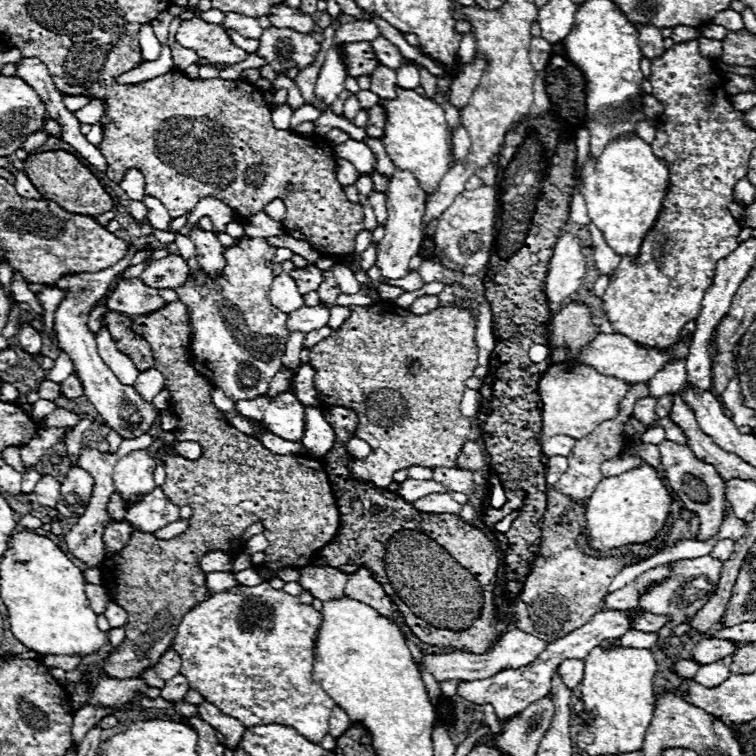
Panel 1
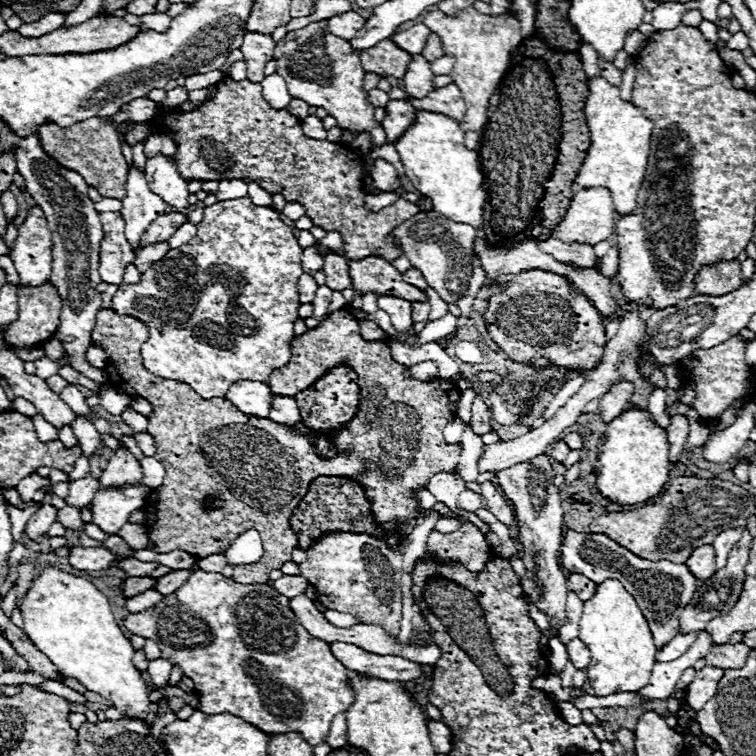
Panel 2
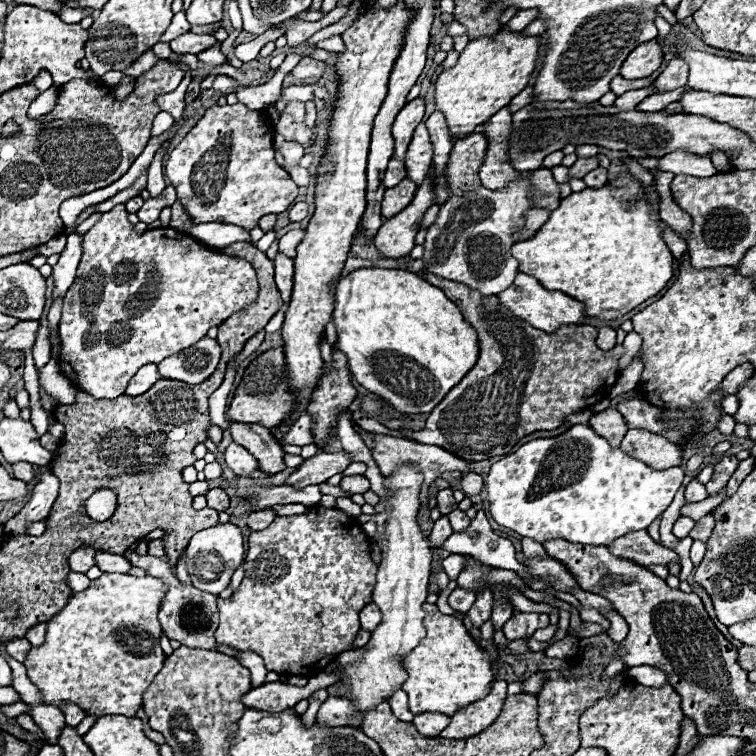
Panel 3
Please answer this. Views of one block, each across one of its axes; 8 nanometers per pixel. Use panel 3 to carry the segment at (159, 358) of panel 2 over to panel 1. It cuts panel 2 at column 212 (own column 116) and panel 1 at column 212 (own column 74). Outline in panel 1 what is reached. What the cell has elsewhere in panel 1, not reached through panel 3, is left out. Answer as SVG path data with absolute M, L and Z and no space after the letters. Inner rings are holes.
M244 234L236 238L234 246L222 250L226 266L220 278L210 280L206 272L200 270L196 278L190 276L190 280L186 280L184 286L176 288L178 300L190 312L190 360L194 368L206 380L210 380L212 386L222 388L222 392L232 402L258 396L260 390L256 388L256 382L272 380L274 374L282 368L282 358L290 332L286 332L288 314L278 312L278 308L274 308L268 300L268 292L274 280L274 264L270 262L274 254L276 254L276 246L270 246L266 238L252 238Z

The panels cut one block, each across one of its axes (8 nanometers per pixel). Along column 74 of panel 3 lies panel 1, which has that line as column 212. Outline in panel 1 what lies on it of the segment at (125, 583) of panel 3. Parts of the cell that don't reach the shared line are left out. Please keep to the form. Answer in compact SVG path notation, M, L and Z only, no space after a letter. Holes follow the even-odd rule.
M270 582L258 586L234 586L224 592L210 594L204 602L188 612L174 636L174 648L182 656L182 676L186 676L192 690L206 702L214 704L224 716L236 718L242 726L282 724L294 728L306 740L320 744L328 734L328 718L336 702L312 678L316 634L322 626L322 614L312 606L302 604L296 596L276 590Z

